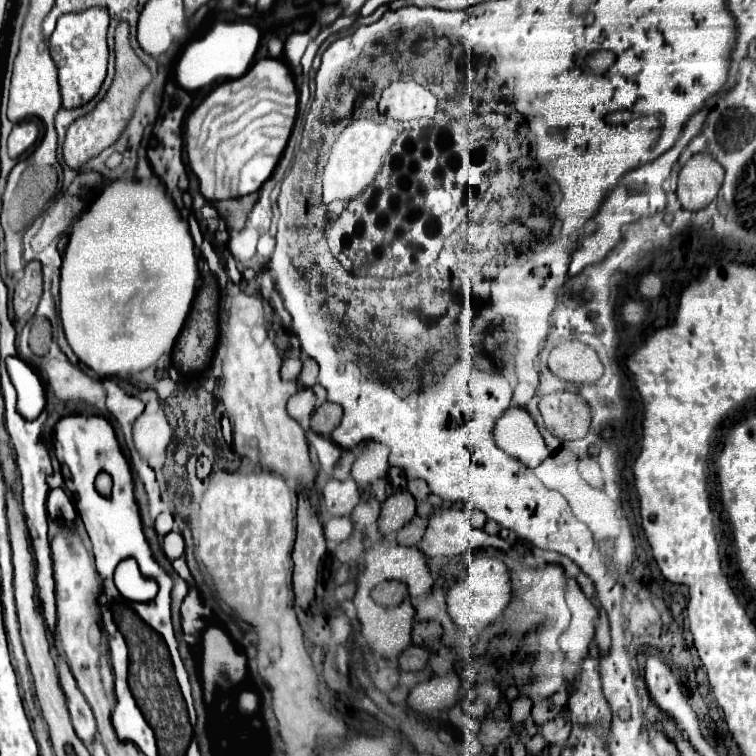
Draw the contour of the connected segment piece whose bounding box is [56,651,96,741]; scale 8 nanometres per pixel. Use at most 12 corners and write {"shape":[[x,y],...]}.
{"shape":[[56,655],[60,687],[66,695],[74,731],[82,741],[94,741],[96,721],[76,687],[70,667]]}

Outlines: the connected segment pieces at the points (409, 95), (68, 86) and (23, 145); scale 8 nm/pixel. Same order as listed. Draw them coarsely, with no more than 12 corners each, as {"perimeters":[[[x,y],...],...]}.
{"perimeters":[[[394,81],[378,109],[398,121],[432,119],[436,97],[416,81]],[[108,9],[58,19],[50,37],[62,107],[106,77]],[[18,123],[8,155],[18,159],[38,139],[34,123]]]}

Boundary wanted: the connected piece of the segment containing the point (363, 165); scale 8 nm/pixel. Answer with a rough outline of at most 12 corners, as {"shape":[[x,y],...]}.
{"shape":[[356,119],[324,169],[324,203],[348,203],[380,173],[398,129]]}

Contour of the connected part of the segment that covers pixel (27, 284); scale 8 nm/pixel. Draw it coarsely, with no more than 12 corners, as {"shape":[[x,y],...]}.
{"shape":[[40,261],[24,265],[12,305],[26,323],[42,297]]}

